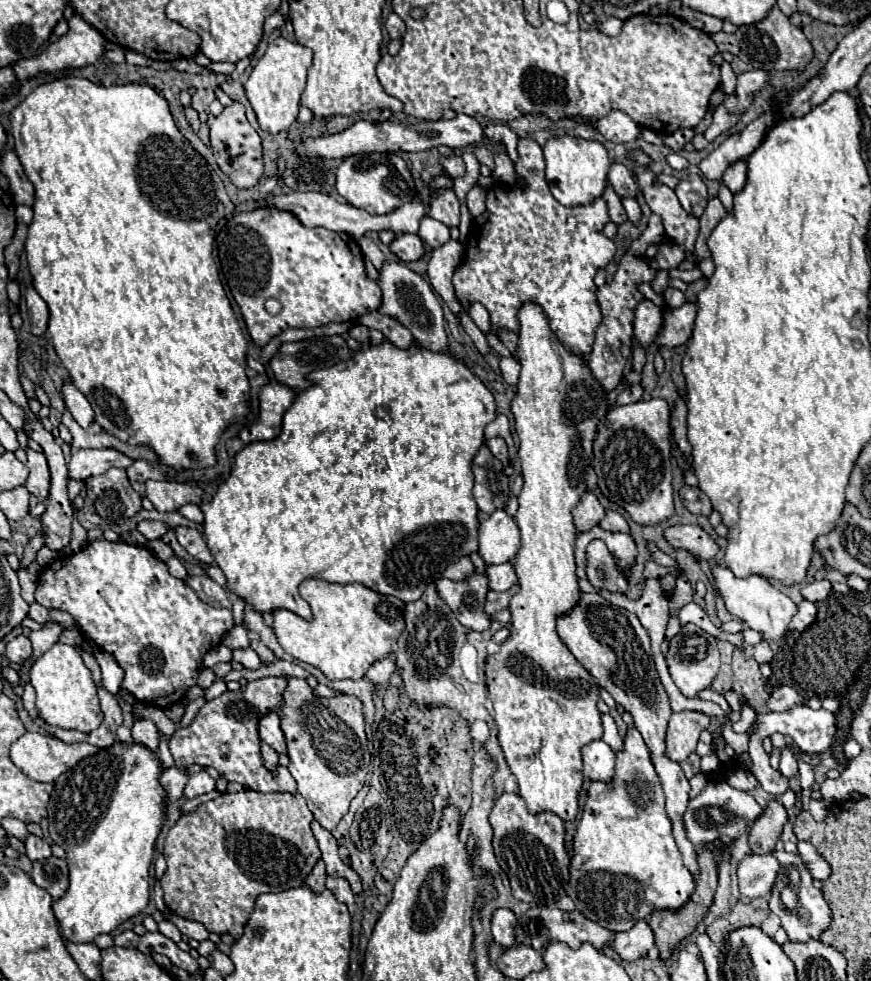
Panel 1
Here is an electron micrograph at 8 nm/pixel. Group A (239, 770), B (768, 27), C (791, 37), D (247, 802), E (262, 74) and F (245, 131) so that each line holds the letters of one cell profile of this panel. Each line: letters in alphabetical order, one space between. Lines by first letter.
A
B C
D
E
F

